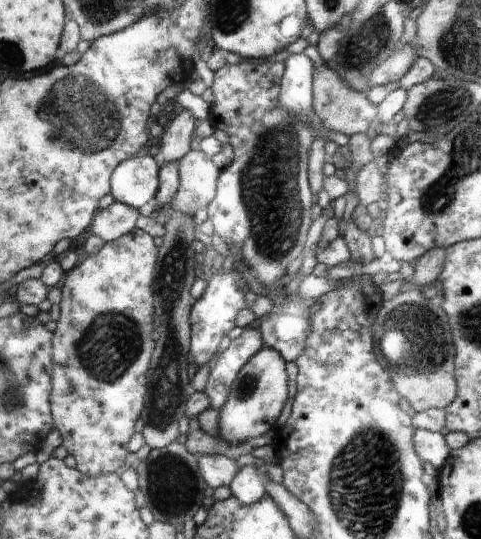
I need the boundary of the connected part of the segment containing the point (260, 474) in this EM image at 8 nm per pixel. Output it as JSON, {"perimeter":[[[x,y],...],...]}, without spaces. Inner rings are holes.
{"perimeter":[[[246,465],[235,475],[230,483],[232,496],[236,497],[240,504],[251,505],[267,496],[266,487],[271,481],[264,465]]]}

